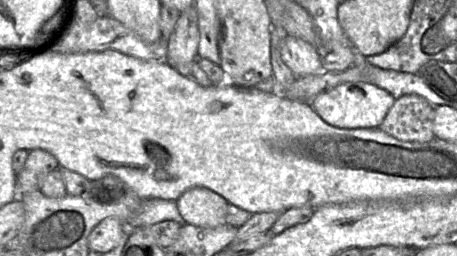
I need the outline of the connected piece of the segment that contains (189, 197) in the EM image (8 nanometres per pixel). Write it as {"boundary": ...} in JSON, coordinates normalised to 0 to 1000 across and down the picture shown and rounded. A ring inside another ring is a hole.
{"boundary":[[[427,730],[405,746],[387,781],[387,813],[411,879],[470,891],[495,875],[501,793],[473,750]]]}

